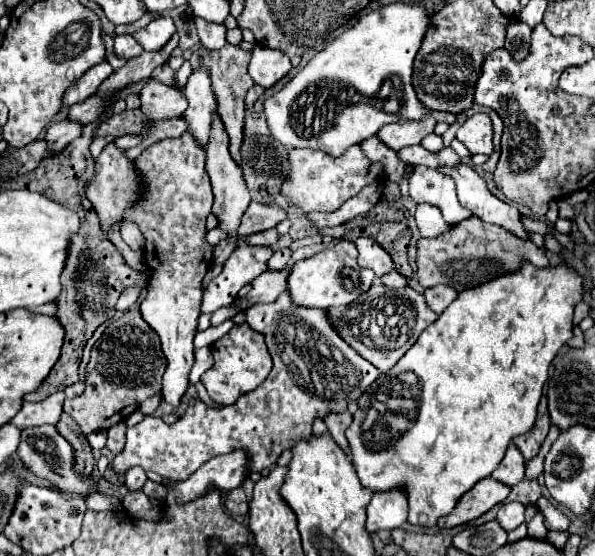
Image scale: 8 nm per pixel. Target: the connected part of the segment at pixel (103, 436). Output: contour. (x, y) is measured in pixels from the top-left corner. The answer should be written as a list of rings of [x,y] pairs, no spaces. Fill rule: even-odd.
[[[101,430],[101,432],[93,432],[93,434],[89,434],[89,436],[87,436],[89,446],[91,446],[97,454],[99,454],[99,450],[103,450],[105,440],[107,440],[107,432],[105,432],[105,430]]]

